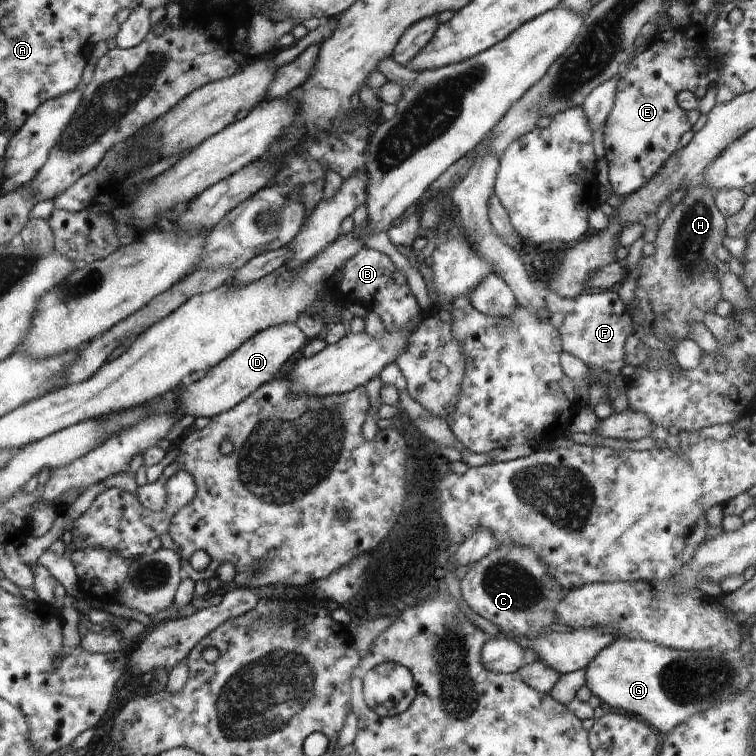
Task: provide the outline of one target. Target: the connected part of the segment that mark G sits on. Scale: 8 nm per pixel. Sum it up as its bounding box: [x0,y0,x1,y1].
[586,639,753,738]

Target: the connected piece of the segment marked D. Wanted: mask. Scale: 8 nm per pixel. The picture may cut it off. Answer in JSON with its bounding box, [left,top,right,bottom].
[179,322,308,418]

